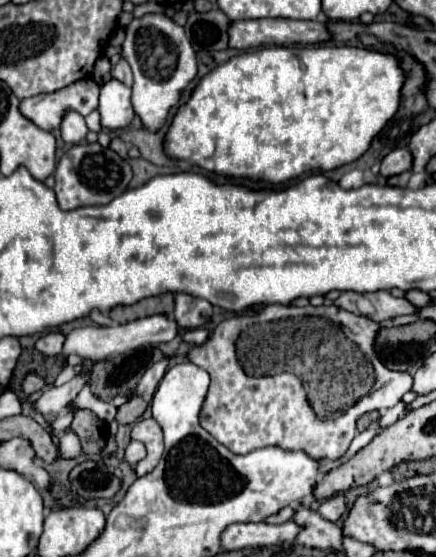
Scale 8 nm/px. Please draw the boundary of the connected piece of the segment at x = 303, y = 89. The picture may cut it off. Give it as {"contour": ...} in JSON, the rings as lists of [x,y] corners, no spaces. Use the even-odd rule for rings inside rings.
{"contour":[[[271,46],[271,48],[259,48],[253,52],[243,52],[233,58],[229,58],[225,64],[215,66],[209,74],[205,74],[197,86],[193,88],[189,100],[179,106],[177,114],[173,116],[173,122],[165,134],[163,150],[167,156],[175,160],[187,160],[203,170],[227,176],[227,178],[251,178],[251,180],[263,180],[269,184],[281,184],[291,178],[299,178],[303,172],[309,170],[333,170],[343,164],[349,164],[357,160],[363,152],[367,152],[371,140],[381,132],[381,128],[393,118],[393,114],[399,108],[399,92],[403,86],[403,70],[399,68],[399,62],[391,54],[381,54],[367,48],[351,48],[351,46],[301,46],[301,48],[285,48],[285,46]]]}

